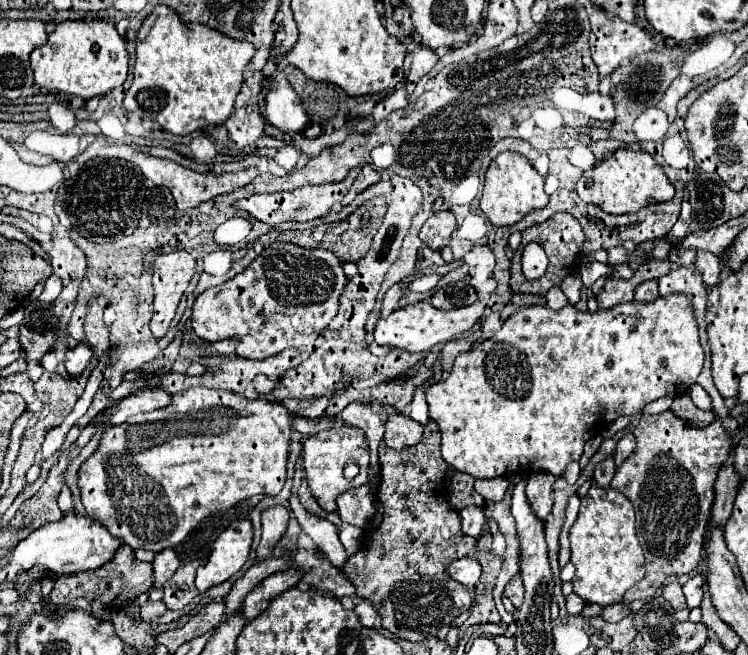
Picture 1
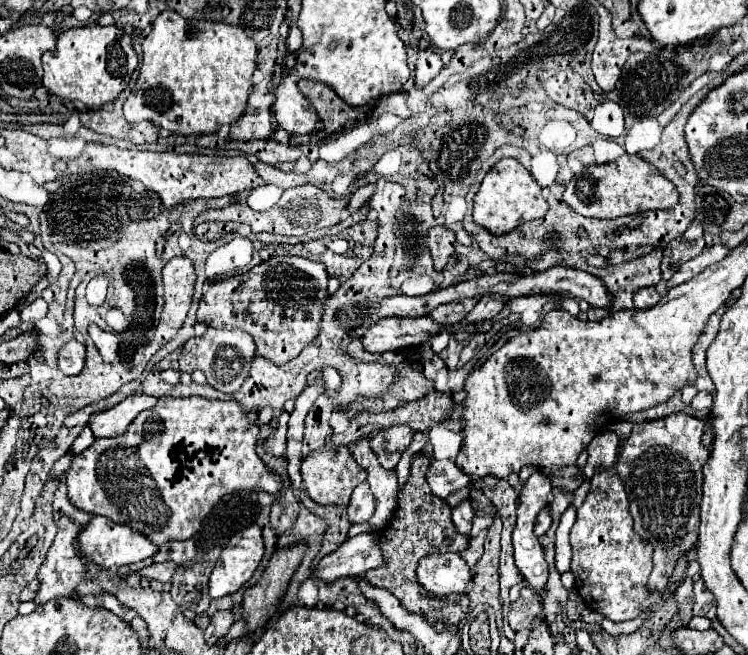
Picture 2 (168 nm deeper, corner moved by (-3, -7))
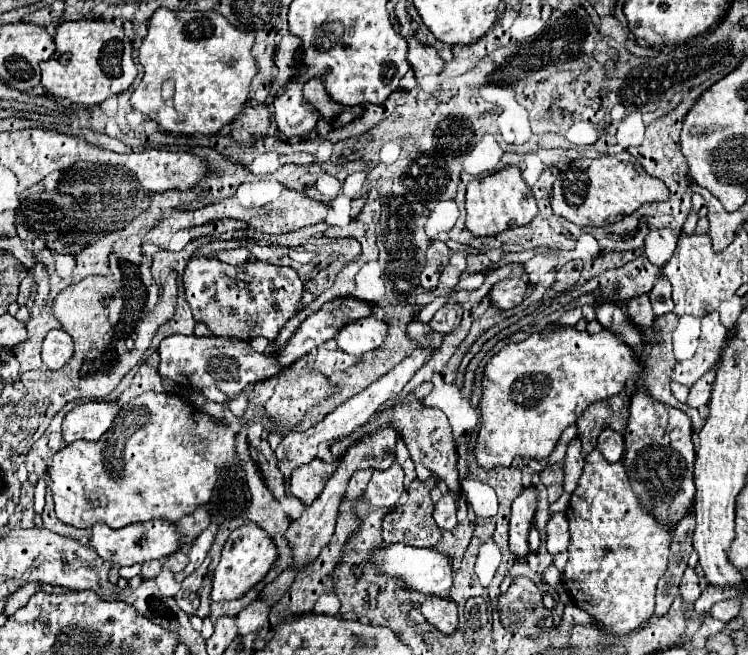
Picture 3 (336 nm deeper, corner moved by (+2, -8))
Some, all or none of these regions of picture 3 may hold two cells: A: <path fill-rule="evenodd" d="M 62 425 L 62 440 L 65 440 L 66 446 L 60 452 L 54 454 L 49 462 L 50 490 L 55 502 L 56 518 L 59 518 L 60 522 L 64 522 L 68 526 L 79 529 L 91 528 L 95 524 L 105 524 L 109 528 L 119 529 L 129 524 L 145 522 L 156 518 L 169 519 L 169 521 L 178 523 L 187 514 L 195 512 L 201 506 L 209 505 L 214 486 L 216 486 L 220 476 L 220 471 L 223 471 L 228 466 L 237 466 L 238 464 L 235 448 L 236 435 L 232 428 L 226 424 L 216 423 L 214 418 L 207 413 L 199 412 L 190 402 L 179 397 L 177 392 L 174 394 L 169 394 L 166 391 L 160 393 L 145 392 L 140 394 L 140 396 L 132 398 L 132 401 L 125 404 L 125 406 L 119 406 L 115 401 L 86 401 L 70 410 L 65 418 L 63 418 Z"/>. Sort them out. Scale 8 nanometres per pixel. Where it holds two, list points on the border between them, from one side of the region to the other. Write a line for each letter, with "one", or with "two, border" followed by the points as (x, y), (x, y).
A: two, border (122, 406), (112, 419), (111, 425), (97, 439), (87, 440), (80, 438), (66, 445)

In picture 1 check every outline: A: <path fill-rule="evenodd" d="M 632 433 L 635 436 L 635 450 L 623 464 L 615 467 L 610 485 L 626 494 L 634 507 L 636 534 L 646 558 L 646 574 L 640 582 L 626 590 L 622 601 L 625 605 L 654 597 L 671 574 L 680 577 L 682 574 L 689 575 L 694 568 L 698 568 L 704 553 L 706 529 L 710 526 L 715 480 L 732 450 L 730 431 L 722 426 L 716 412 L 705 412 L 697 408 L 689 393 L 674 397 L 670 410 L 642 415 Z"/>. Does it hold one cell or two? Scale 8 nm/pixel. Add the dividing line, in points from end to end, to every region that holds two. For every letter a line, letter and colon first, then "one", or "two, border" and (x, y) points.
A: two, border (671, 409), (677, 416), (694, 426), (706, 426), (717, 419)

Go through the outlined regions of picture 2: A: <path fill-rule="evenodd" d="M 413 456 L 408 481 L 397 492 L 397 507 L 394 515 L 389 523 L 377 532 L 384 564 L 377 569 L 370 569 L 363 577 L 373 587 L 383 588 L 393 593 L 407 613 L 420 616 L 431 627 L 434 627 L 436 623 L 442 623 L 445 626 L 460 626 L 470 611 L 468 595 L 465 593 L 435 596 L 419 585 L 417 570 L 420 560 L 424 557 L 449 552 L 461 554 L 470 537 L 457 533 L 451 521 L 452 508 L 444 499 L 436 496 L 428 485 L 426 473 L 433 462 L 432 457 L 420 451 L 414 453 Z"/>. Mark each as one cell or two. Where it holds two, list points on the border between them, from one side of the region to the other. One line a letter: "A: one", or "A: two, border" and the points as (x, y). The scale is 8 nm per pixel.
A: one

